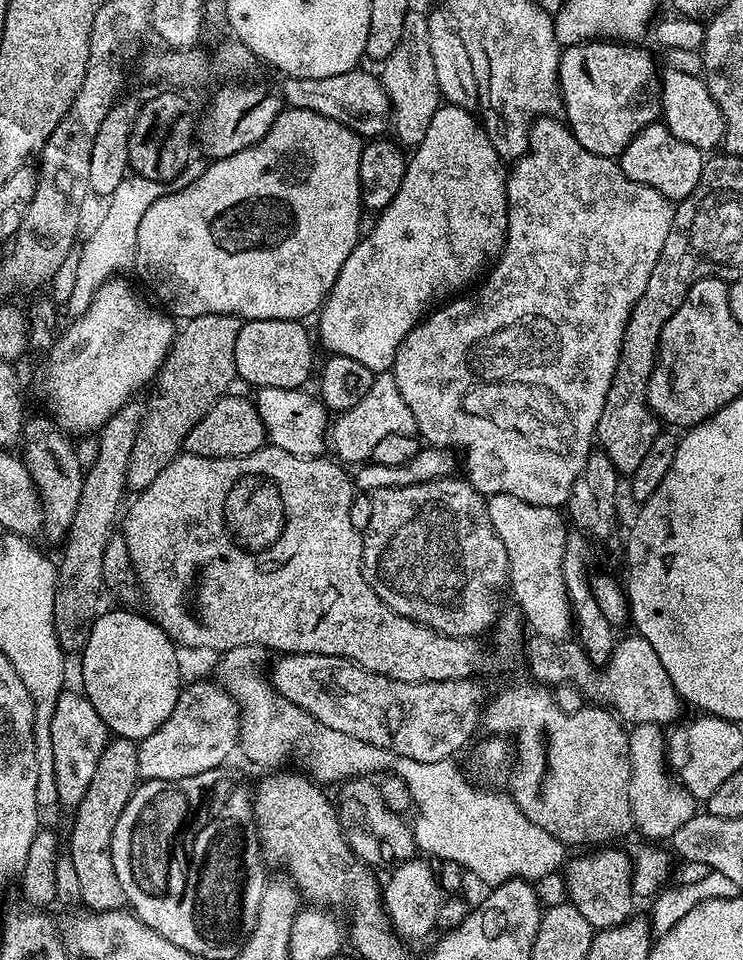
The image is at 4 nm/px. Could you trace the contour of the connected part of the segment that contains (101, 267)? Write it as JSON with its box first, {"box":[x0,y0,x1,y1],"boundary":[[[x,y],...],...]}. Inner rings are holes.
{"box":[68,174,173,317],"boundary":[[[129,174],[120,183],[118,190],[114,190],[114,194],[107,197],[108,209],[101,214],[96,229],[88,236],[88,241],[79,245],[78,255],[75,257],[76,277],[73,278],[72,289],[68,292],[68,308],[73,317],[82,315],[88,309],[94,294],[104,285],[105,280],[123,273],[120,272],[123,268],[133,267],[138,222],[142,222],[142,214],[146,214],[146,210],[150,210],[150,206],[154,206],[158,198],[170,194],[173,190],[173,185],[169,182],[154,182],[150,178]]]}

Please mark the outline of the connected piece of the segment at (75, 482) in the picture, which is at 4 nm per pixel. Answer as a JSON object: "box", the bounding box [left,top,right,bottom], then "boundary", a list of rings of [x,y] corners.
{"box":[22,415,84,541],"boundary":[[[29,415],[24,422],[22,433],[22,459],[30,478],[40,495],[40,507],[44,510],[43,535],[50,539],[63,541],[68,528],[74,522],[74,510],[78,510],[78,498],[82,496],[84,472],[76,452],[68,442],[69,437],[51,415]]]}

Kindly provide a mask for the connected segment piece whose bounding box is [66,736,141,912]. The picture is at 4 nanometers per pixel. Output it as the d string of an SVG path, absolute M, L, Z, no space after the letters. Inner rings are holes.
M125 736L109 739L102 750L102 758L98 758L98 767L94 770L90 787L86 789L86 798L82 798L80 805L74 809L73 816L76 817L72 820L72 833L68 840L66 836L66 859L74 862L80 885L79 903L85 909L109 912L125 907L122 882L118 882L118 873L112 861L112 839L114 826L118 826L118 818L122 818L122 810L126 810L126 802L130 802L139 783L137 741L127 740Z

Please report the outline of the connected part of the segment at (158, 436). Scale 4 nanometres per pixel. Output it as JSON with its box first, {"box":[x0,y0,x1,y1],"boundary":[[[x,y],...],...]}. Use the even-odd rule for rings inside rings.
{"box":[126,314,241,494],"boundary":[[[202,314],[193,320],[183,321],[182,327],[177,331],[172,339],[172,349],[164,360],[159,372],[154,377],[156,389],[152,392],[152,397],[142,408],[140,418],[140,429],[134,438],[134,450],[130,450],[130,462],[126,470],[128,479],[127,487],[136,491],[136,494],[143,493],[144,489],[170,466],[170,462],[181,455],[184,447],[186,434],[194,430],[194,426],[205,416],[218,402],[221,396],[229,391],[232,380],[237,379],[236,363],[234,362],[234,342],[238,342],[238,330],[241,326],[239,316],[230,314]]]}

